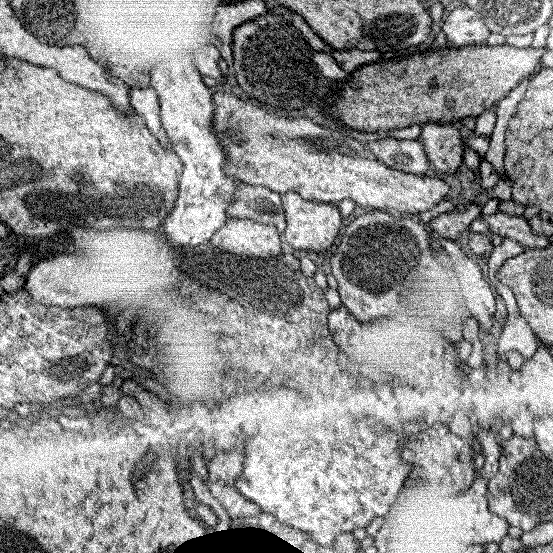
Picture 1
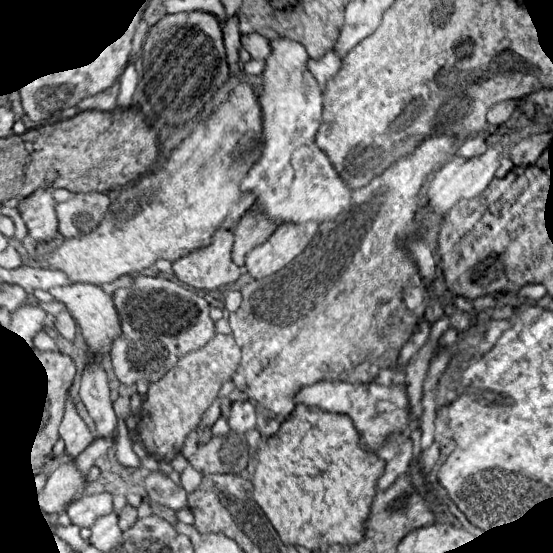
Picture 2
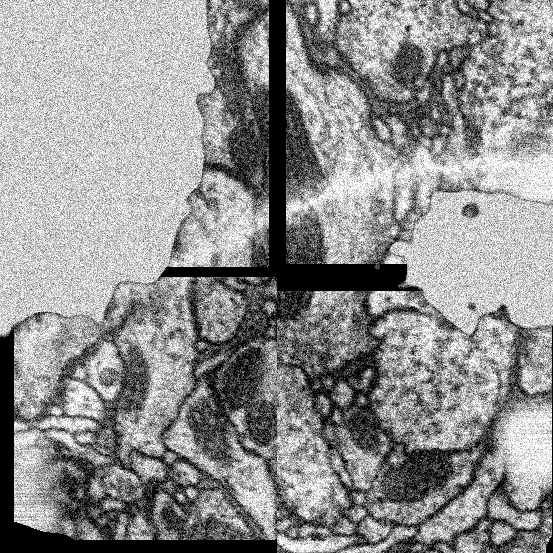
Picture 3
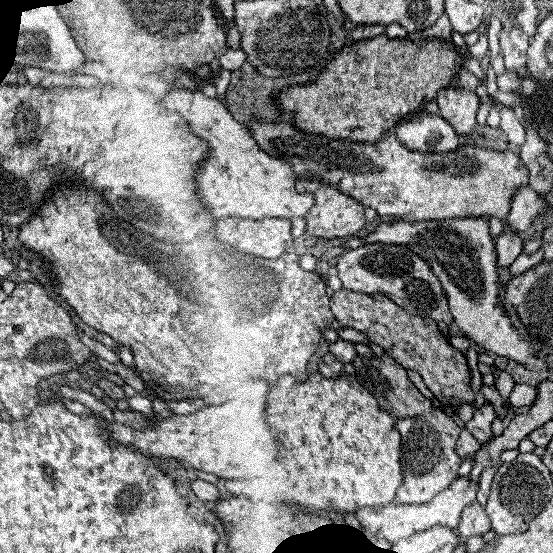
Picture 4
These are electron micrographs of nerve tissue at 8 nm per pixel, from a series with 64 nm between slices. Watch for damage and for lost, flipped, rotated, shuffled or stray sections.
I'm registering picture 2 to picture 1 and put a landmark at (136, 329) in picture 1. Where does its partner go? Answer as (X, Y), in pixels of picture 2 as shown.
(410, 271)

